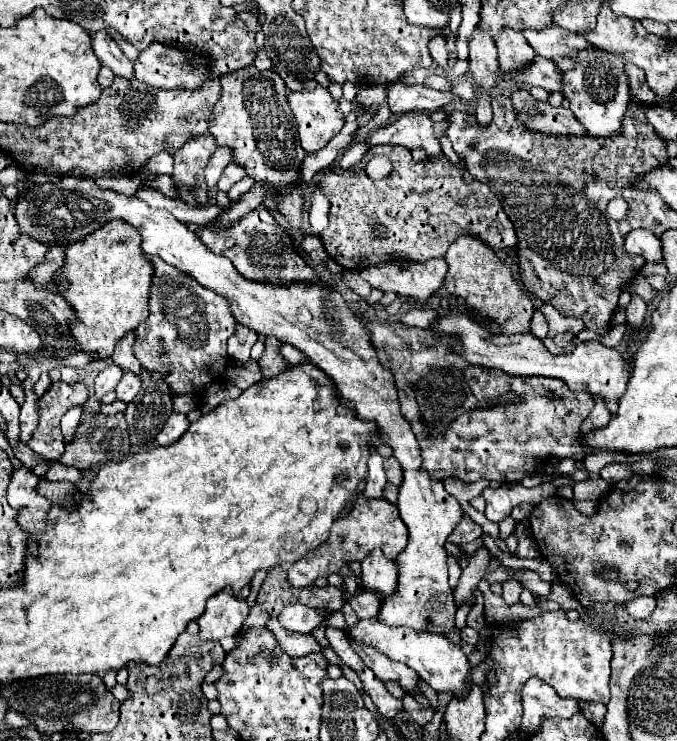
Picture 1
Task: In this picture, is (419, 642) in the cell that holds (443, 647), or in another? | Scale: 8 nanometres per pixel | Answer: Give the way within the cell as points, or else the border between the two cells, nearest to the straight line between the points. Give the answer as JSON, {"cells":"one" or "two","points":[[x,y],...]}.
{"cells":"one","points":[[431,645]]}

